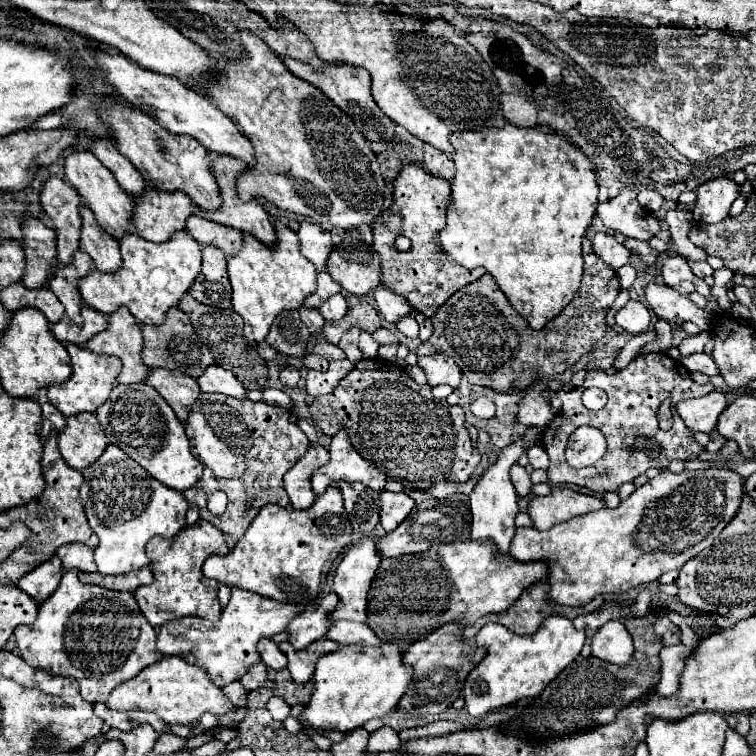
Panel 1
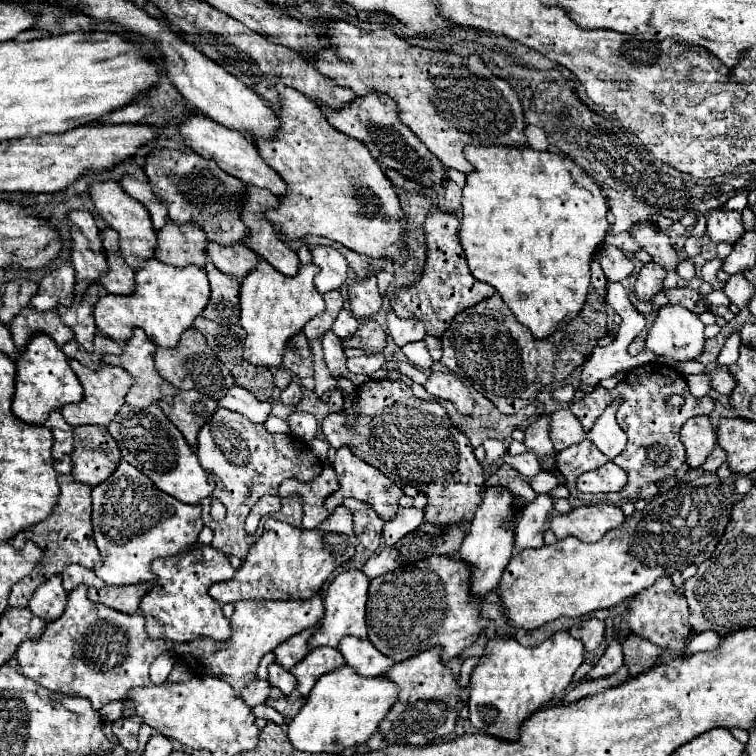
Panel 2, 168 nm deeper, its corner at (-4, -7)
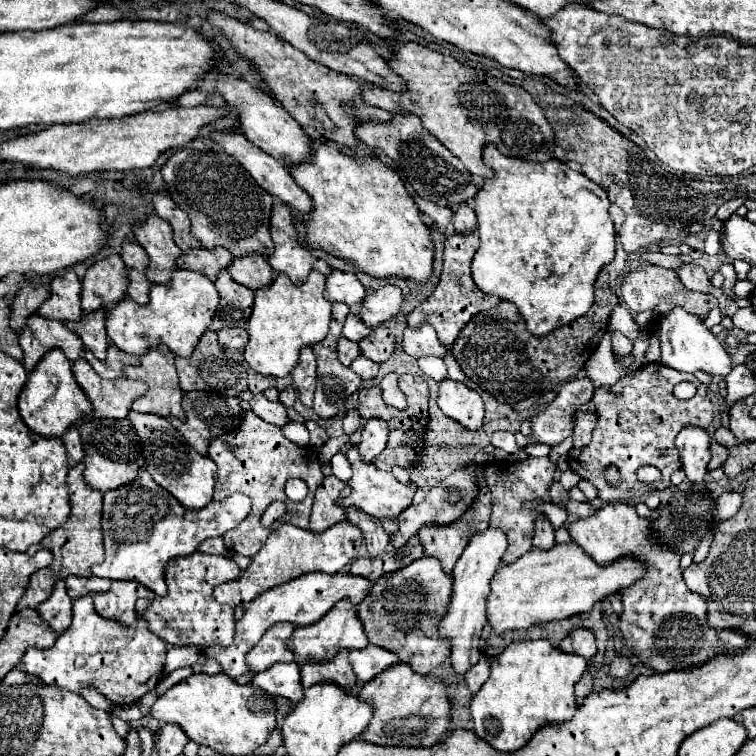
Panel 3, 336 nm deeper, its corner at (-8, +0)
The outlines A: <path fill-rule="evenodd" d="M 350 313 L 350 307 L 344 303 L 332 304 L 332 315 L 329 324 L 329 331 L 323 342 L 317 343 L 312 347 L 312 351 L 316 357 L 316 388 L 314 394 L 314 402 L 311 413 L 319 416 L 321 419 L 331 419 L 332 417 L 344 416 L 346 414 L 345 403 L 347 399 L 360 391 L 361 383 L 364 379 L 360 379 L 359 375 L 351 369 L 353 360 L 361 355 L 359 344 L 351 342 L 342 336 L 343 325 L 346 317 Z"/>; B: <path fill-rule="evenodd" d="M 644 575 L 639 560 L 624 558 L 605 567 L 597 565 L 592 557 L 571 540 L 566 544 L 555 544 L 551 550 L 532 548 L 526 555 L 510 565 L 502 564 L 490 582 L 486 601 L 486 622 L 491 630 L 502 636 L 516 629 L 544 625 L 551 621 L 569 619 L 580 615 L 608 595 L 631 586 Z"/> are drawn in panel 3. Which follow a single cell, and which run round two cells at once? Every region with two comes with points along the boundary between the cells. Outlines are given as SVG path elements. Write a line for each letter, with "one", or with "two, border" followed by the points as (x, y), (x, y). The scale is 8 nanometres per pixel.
A: two, border (341, 335), (337, 340), (337, 357), (346, 366), (349, 366)
B: one

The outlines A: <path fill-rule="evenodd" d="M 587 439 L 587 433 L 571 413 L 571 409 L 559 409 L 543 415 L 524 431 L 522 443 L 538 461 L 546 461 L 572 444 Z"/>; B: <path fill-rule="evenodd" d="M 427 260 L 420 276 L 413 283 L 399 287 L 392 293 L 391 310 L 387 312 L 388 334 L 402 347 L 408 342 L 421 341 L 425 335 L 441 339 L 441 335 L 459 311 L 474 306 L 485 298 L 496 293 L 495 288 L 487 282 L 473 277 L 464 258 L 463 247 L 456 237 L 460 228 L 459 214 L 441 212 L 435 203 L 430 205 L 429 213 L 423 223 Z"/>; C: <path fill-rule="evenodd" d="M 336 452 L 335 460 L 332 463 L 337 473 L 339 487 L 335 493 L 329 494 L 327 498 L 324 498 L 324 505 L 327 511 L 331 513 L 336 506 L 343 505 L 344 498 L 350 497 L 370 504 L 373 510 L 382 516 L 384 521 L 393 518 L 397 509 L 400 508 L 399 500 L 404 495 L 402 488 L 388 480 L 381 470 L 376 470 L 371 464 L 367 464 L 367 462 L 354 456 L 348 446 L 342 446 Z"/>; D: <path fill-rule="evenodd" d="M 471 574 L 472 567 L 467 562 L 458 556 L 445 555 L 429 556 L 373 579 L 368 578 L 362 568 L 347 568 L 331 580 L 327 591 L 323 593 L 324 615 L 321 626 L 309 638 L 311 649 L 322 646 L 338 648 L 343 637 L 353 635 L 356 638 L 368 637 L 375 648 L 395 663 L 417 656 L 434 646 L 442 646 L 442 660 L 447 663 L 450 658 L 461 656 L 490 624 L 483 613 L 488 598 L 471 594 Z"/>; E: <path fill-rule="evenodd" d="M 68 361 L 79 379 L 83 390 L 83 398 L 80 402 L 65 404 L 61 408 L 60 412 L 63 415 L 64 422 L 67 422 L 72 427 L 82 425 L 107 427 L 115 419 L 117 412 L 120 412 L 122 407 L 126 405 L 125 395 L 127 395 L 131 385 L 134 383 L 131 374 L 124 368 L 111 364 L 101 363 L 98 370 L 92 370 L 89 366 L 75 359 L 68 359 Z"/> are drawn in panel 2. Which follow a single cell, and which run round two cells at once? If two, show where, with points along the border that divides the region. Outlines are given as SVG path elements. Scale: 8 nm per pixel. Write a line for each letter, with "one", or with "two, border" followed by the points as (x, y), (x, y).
A: two, border (548, 415), (548, 436), (556, 451)
B: two, border (392, 308), (401, 317), (415, 317), (418, 319), (424, 326), (426, 334)
C: one
D: two, border (370, 579), (365, 605), (368, 636)
E: one

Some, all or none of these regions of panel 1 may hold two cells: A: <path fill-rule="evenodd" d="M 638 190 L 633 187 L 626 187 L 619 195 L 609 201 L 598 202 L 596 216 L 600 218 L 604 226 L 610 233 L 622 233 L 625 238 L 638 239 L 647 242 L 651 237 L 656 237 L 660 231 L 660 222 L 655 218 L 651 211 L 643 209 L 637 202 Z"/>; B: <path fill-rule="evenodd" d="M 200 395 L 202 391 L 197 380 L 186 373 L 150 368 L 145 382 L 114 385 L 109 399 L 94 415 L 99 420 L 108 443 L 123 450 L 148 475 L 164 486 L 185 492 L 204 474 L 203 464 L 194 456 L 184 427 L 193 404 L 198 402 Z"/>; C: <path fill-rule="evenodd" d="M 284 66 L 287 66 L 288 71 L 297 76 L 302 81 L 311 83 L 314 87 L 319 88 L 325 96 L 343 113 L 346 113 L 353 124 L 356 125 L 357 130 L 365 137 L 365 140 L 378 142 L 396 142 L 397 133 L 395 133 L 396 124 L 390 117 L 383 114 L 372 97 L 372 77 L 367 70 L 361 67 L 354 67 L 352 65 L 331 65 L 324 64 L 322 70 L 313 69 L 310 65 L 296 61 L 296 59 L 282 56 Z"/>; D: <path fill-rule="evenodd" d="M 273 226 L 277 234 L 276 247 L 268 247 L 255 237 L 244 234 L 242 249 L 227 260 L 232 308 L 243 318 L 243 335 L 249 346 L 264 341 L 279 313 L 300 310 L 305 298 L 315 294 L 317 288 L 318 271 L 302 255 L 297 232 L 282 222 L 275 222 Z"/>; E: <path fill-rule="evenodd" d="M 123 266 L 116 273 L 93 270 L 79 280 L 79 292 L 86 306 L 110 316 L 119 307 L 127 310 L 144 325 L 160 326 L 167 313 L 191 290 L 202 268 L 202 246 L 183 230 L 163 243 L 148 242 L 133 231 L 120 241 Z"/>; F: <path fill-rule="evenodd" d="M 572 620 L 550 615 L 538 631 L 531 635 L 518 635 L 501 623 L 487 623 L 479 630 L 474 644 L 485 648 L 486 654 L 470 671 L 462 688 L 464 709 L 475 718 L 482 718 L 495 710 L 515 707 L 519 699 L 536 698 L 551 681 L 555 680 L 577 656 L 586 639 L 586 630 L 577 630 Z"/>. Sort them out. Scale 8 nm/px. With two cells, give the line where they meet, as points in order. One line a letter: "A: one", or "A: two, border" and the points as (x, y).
A: one
B: two, border (144, 382), (149, 384), (158, 393), (183, 423)
C: one
D: one
E: one
F: one

